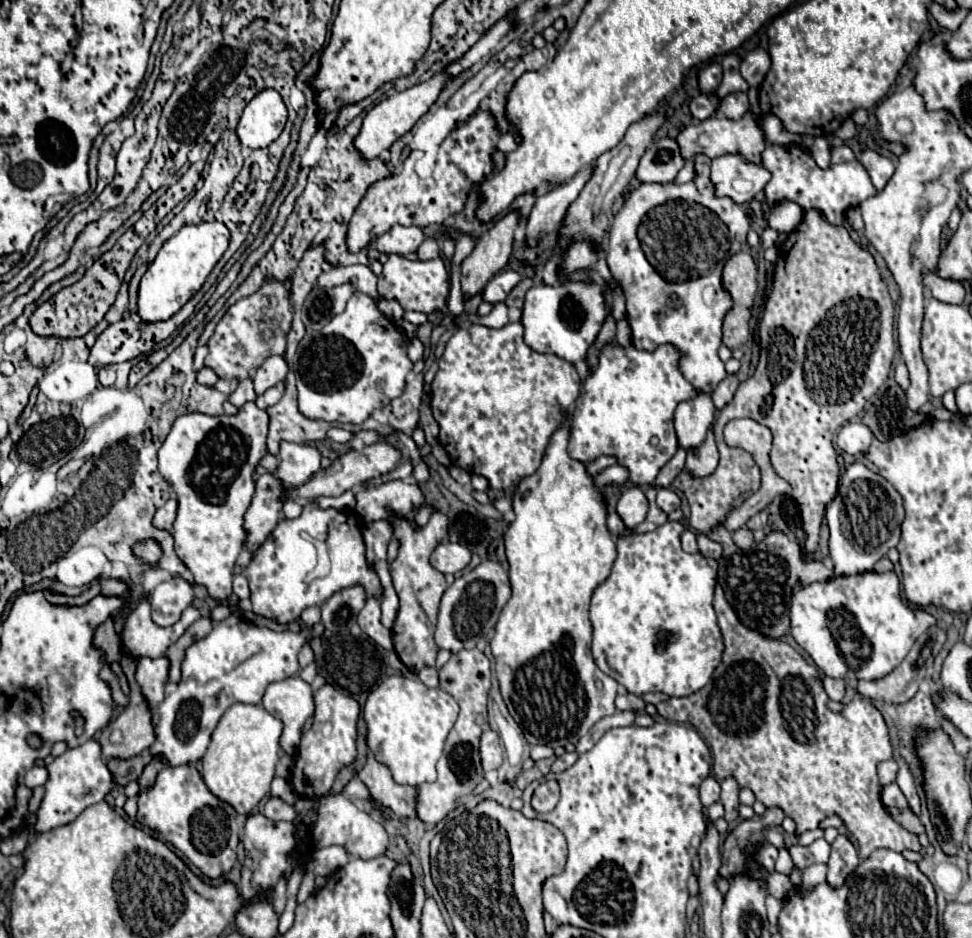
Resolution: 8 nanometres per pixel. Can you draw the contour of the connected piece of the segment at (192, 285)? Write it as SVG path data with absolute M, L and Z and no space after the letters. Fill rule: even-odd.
M203 222L195 226L183 226L165 246L161 246L157 258L149 264L141 278L137 294L137 314L143 322L169 320L181 310L181 306L203 286L213 266L219 262L229 246L229 230L223 222Z

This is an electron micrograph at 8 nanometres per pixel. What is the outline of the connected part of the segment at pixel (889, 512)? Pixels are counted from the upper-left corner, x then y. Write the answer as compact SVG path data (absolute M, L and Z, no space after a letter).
M855 462L847 466L841 476L837 496L827 506L825 518L831 530L829 550L835 564L835 576L851 576L873 570L873 564L881 560L889 548L897 546L905 510L899 492L885 478Z

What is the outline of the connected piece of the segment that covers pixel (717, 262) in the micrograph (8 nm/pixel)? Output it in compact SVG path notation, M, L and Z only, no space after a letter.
M695 156L695 172L697 176L684 184L676 185L674 183L658 184L658 183L639 183L636 179L632 180L634 190L630 187L627 190L625 204L621 206L621 210L617 212L611 232L609 232L609 242L607 242L607 266L613 274L613 278L621 284L625 298L627 298L627 322L631 326L631 340L635 348L643 348L647 352L653 352L657 346L663 344L671 344L679 350L679 370L681 374L699 390L709 390L713 392L715 386L721 382L721 378L725 378L725 364L721 362L721 358L717 356L717 348L721 346L721 326L723 326L723 316L727 314L729 306L733 304L733 300L729 298L729 294L723 290L721 286L721 270L725 264L725 256L733 255L741 250L741 246L747 240L747 232L749 232L749 218L745 216L745 212L741 210L739 204L735 204L731 198L723 196L723 198L715 198L711 192L711 182L709 182L709 158L707 156Z

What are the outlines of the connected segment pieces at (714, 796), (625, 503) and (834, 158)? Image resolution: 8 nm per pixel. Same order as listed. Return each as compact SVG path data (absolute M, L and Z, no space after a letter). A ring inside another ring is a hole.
M707 776L703 782L701 782L701 788L699 788L699 796L701 796L701 804L703 806L711 806L713 802L719 802L719 782L713 778L713 776Z
M639 486L623 490L623 494L617 502L617 514L625 522L627 528L641 524L647 516L647 510L649 510L649 502L647 502L645 492Z
M837 146L837 148L833 148L833 152L831 152L831 162L833 164L851 162L851 160L855 160L855 154L853 154L853 150L849 146Z

